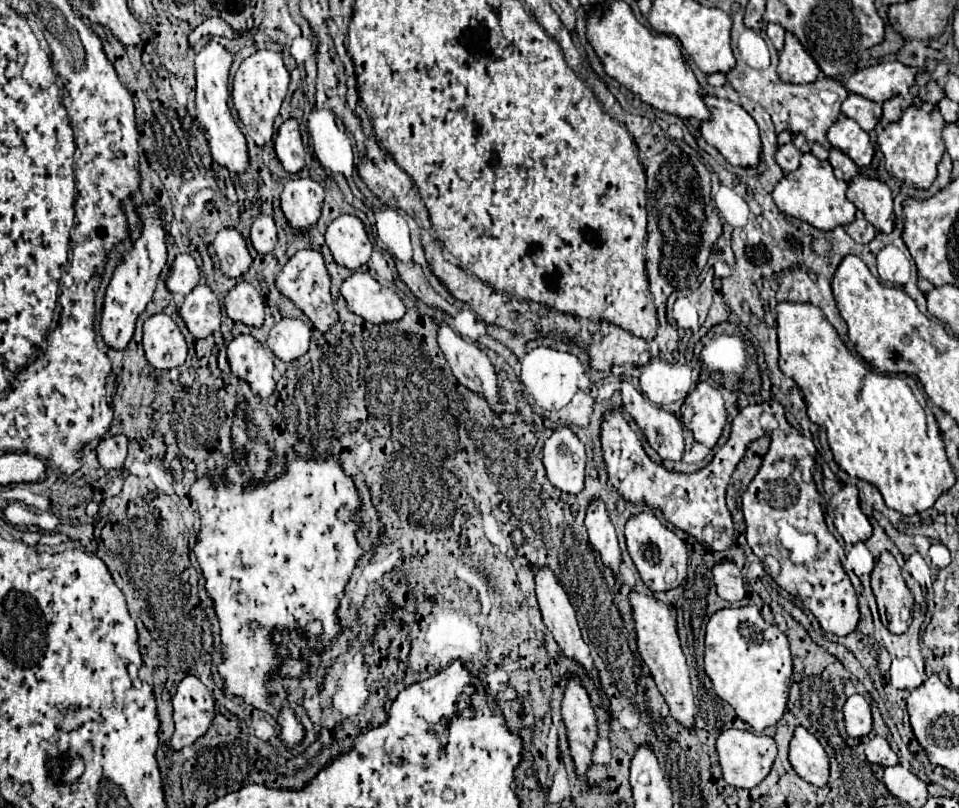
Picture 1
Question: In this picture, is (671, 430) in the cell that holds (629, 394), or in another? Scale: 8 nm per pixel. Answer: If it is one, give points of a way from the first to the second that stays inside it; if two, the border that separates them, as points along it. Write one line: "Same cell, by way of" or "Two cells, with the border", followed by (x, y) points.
Same cell, by way of (631, 392)

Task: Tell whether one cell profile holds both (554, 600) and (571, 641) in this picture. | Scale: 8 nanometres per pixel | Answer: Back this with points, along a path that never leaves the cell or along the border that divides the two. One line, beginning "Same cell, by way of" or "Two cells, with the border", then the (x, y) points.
Same cell, by way of (559, 620)

